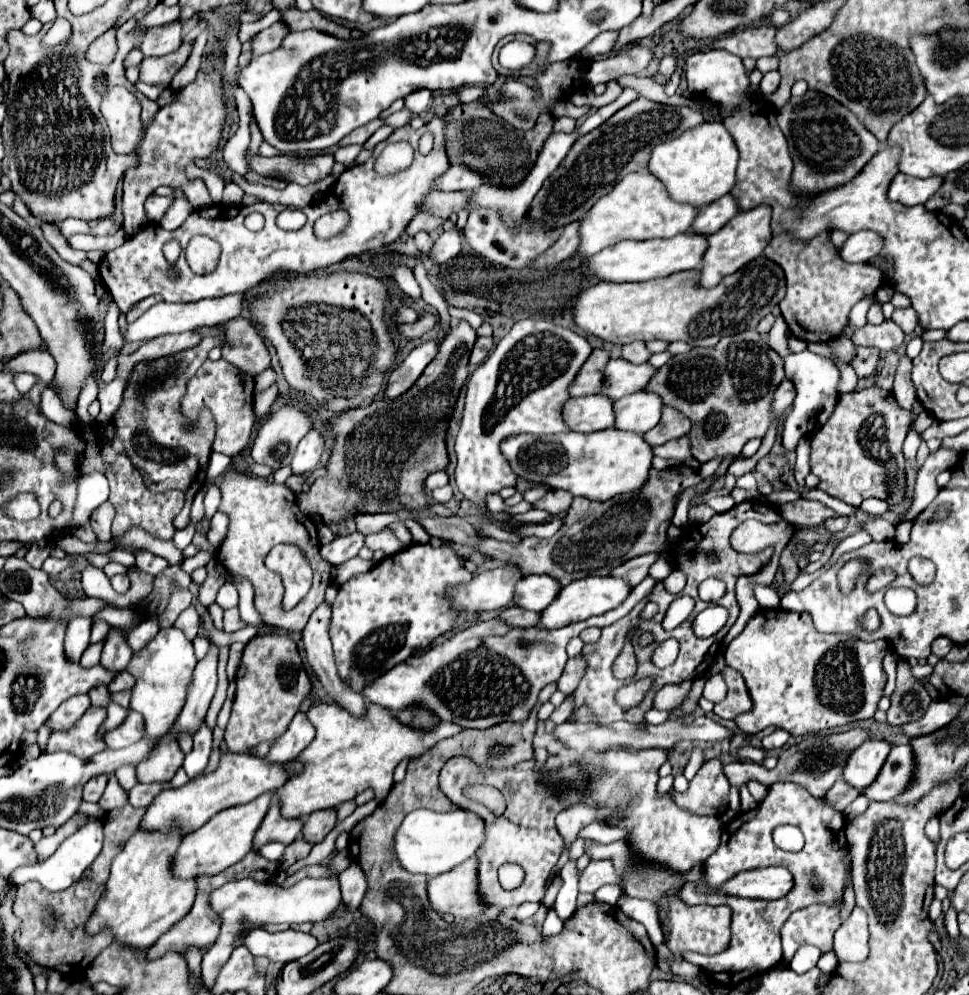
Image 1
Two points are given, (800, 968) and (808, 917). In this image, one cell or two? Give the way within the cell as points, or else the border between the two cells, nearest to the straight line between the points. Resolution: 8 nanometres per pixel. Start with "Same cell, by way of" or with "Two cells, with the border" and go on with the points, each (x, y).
Two cells, with the border (788, 963), (793, 959), (795, 952), (797, 952), (797, 950), (804, 945), (816, 946), (822, 953)

